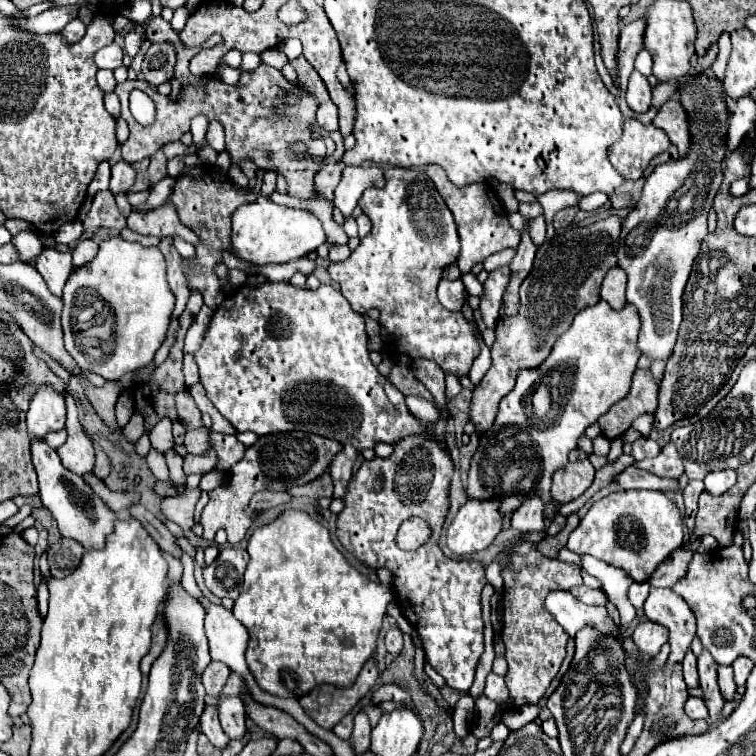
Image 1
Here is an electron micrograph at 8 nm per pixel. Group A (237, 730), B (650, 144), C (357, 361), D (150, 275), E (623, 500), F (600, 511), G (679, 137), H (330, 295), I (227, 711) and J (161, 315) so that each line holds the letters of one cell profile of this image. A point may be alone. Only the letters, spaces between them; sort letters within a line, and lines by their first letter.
A I
B
C H
D J
E F
G

